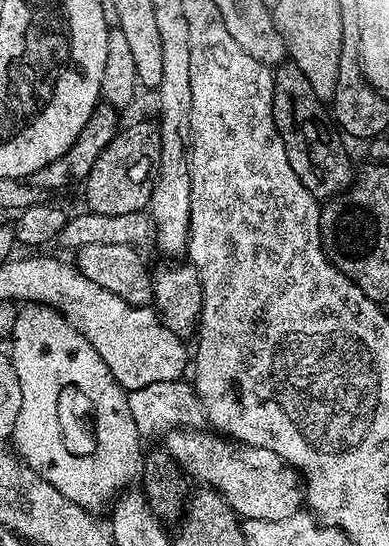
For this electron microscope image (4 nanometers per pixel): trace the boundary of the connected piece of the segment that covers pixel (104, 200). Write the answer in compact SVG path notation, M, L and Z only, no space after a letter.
M137 121L122 128L107 143L103 155L95 159L95 167L83 182L88 212L99 215L131 215L146 208L153 194L153 184L157 181L159 167L159 124L153 121Z

